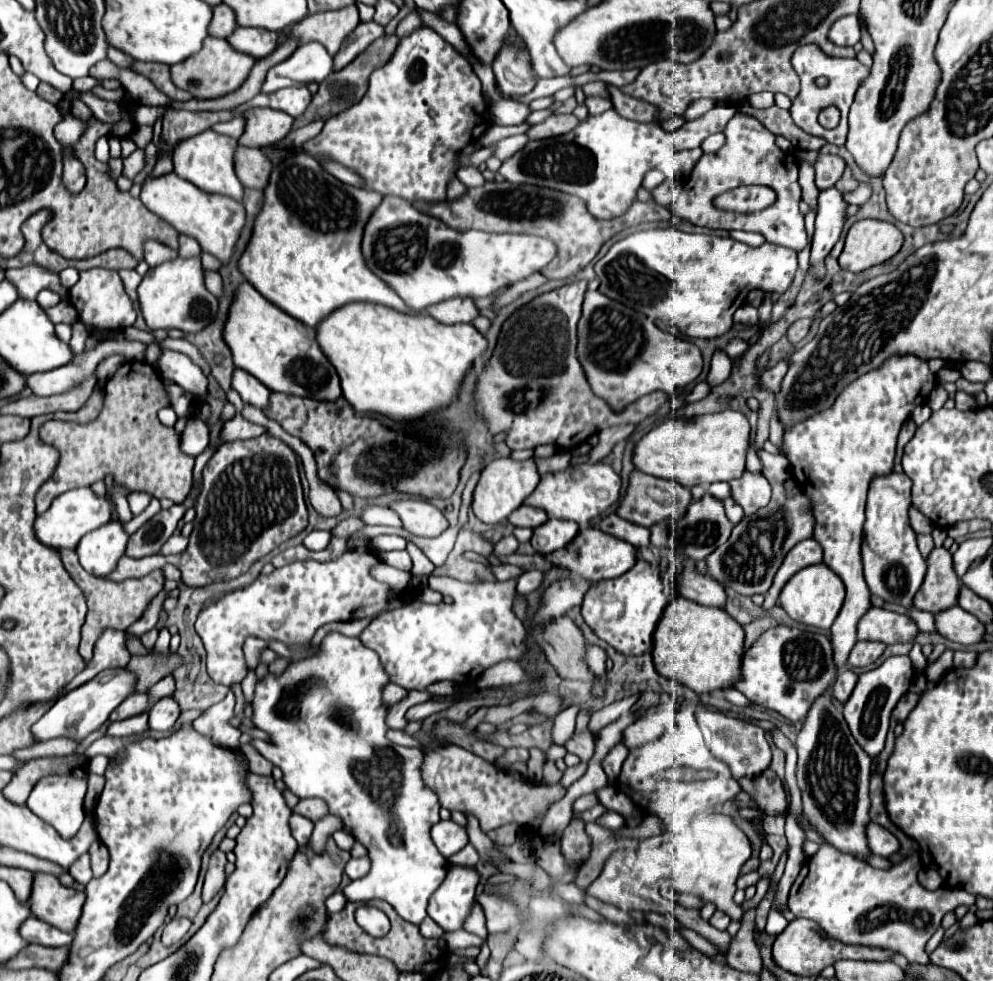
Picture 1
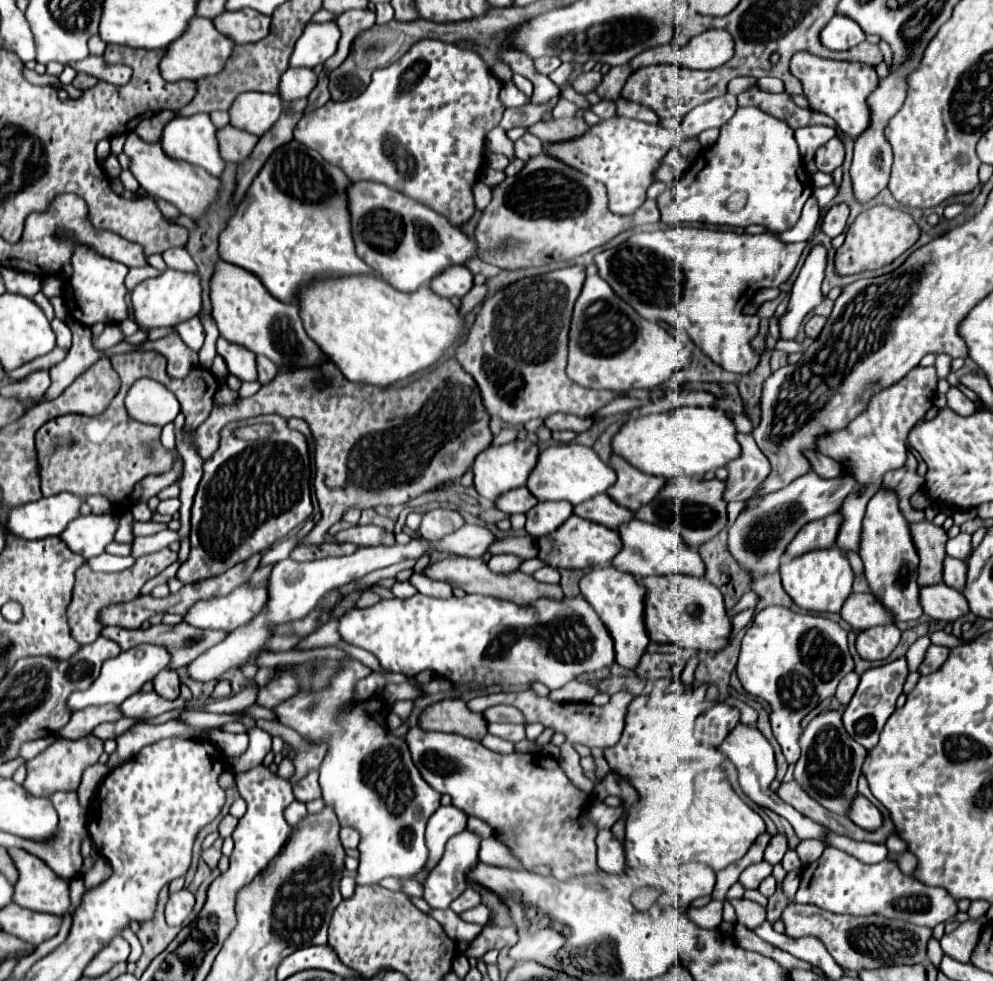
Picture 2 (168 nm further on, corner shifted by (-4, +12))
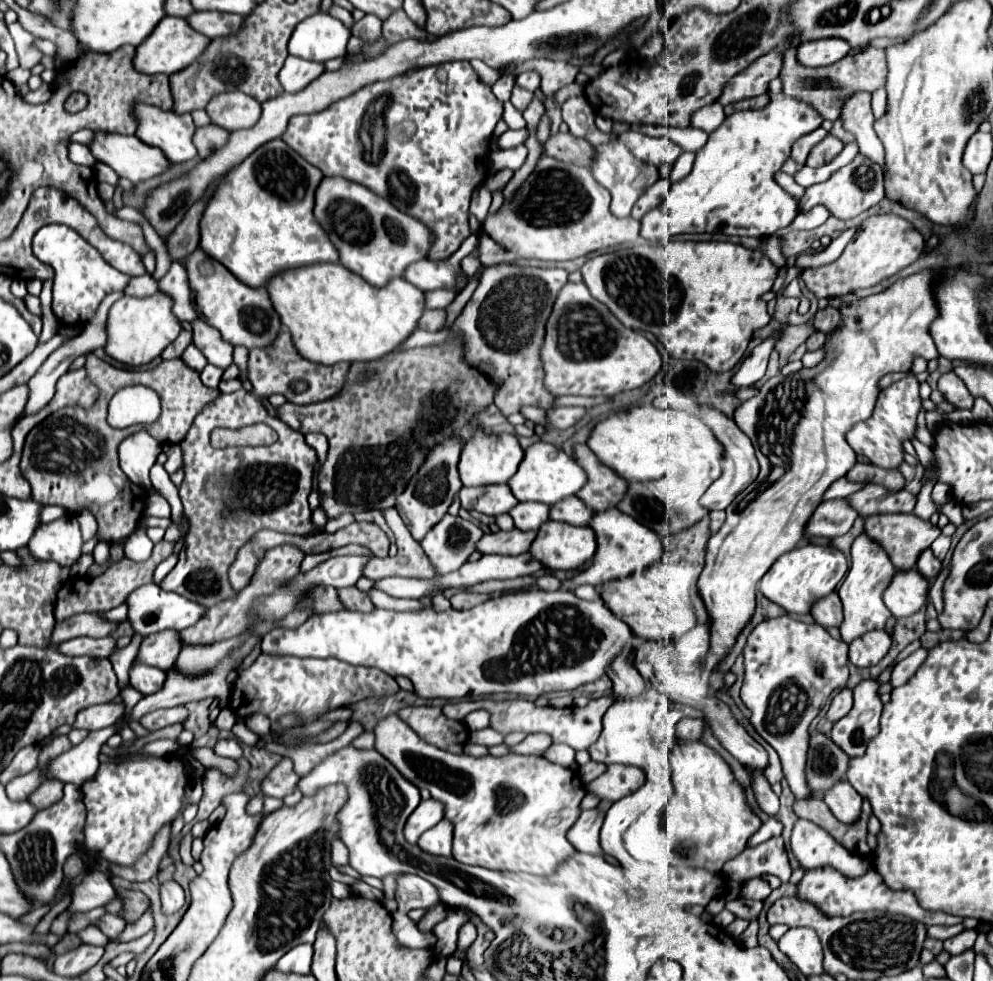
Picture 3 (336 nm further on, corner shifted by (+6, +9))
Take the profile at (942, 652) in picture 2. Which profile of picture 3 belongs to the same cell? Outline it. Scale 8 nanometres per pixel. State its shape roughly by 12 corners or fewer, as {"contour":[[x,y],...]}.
{"contour":[[919,648],[893,668],[889,684],[905,684],[927,658]]}

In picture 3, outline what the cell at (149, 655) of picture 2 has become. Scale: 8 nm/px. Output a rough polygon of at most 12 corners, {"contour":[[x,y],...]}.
{"contour":[[177,630],[157,632],[141,642],[137,662],[167,672],[177,660]]}

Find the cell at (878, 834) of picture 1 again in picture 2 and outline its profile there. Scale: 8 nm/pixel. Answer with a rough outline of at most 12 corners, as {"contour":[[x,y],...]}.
{"contour":[[855,797],[851,821],[865,831],[883,825],[879,809],[865,799]]}

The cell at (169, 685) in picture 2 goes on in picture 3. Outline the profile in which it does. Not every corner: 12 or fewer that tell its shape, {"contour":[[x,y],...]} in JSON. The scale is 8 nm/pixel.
{"contour":[[133,662],[129,682],[143,696],[165,684],[165,672]]}

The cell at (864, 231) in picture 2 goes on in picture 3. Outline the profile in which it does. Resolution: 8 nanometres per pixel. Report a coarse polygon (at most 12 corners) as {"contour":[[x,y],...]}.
{"contour":[[869,216],[843,254],[803,270],[817,298],[871,288],[913,264],[923,234]]}

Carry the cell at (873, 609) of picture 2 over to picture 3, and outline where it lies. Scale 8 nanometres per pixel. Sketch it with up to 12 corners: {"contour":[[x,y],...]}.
{"contour":[[837,592],[813,602],[809,614],[823,628],[841,624]]}

